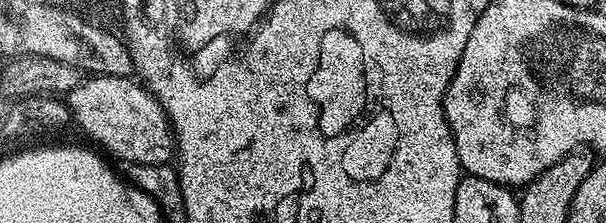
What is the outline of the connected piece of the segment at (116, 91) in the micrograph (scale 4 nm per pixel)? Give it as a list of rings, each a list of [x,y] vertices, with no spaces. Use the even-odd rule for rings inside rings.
[[[86,76],[67,95],[67,104],[73,116],[78,120],[78,128],[86,138],[94,141],[110,158],[118,157],[129,165],[167,165],[175,157],[175,138],[173,127],[165,109],[145,88],[140,80],[133,77],[94,77]]]

